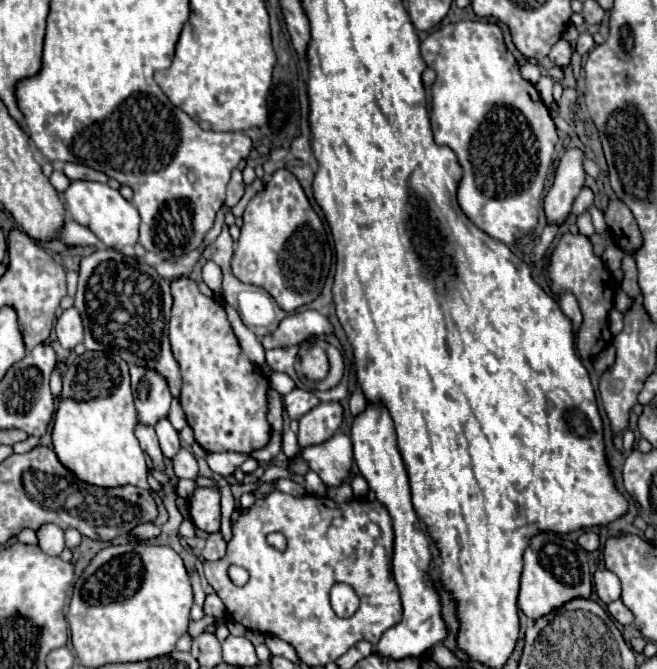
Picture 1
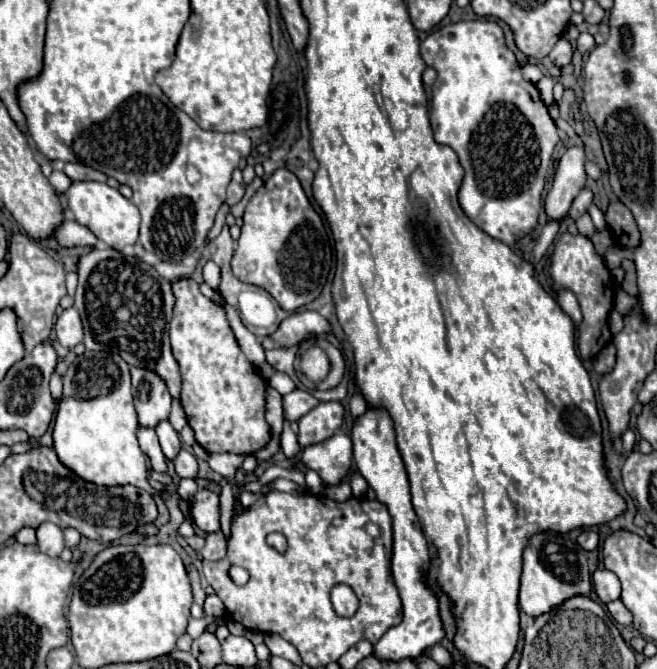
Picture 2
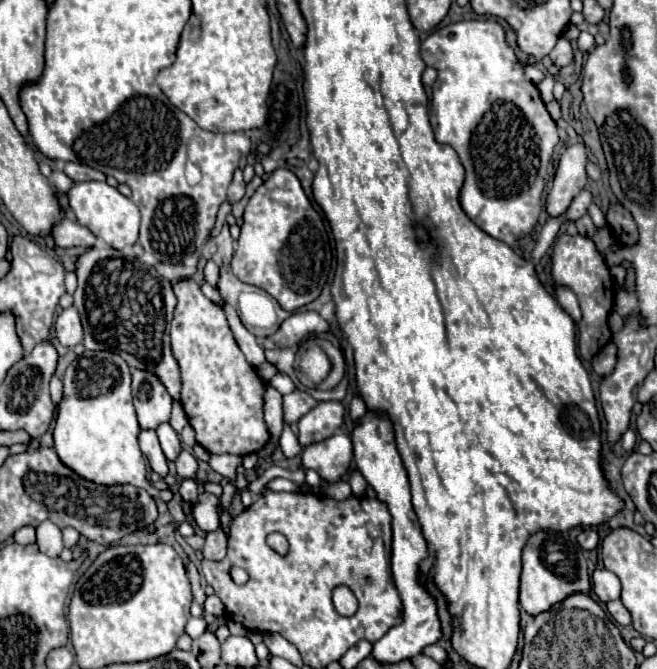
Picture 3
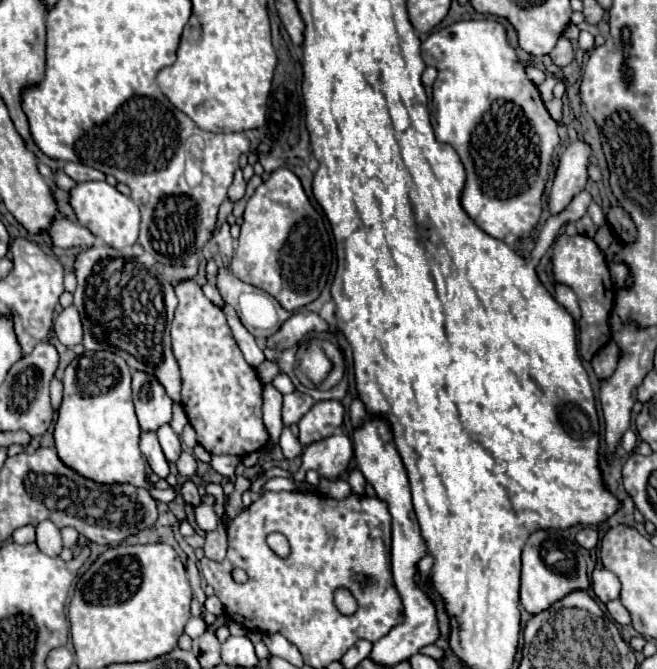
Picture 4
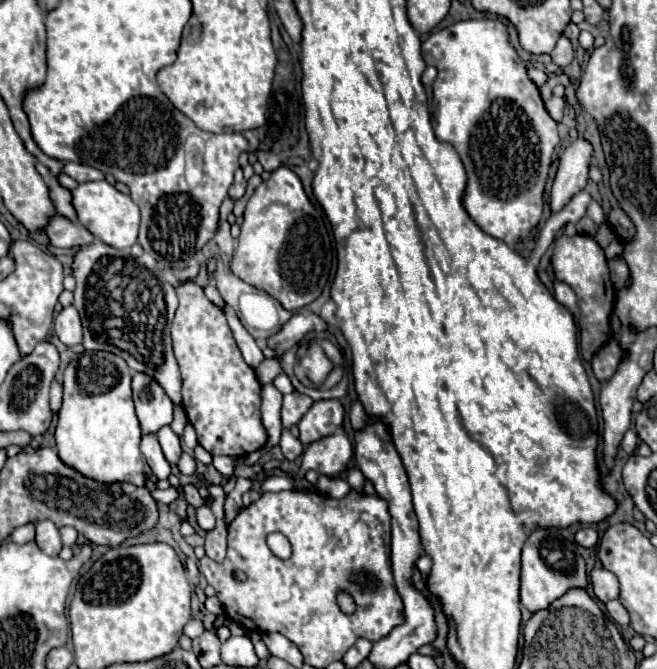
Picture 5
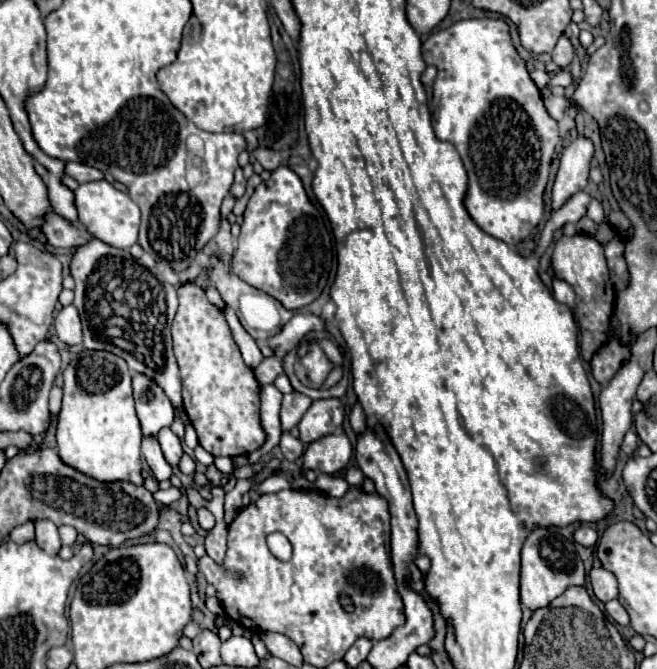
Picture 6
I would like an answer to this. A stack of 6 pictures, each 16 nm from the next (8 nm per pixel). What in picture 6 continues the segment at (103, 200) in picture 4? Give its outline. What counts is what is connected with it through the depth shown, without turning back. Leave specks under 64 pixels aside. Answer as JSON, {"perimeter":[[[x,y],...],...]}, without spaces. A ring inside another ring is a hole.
{"perimeter":[[[98,180],[98,182],[80,184],[78,190],[74,190],[74,194],[76,194],[78,218],[92,236],[114,248],[130,248],[132,244],[136,244],[138,226],[140,226],[140,208],[126,192],[116,190],[106,180]]]}

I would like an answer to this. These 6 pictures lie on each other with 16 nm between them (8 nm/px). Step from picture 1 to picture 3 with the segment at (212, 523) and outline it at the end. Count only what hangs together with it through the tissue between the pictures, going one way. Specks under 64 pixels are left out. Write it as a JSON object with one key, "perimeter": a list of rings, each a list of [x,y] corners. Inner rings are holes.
{"perimeter":[[[200,494],[200,502],[194,506],[194,518],[196,518],[196,524],[204,530],[204,532],[210,532],[210,530],[216,530],[218,528],[218,514],[216,514],[216,496],[214,494]]]}

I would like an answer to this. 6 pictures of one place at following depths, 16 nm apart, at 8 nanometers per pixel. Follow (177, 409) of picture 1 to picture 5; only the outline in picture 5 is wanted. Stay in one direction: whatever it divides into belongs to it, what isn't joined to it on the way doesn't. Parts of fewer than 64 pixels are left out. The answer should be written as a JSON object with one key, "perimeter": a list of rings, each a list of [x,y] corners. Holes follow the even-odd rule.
{"perimeter":[[[174,408],[174,422],[170,424],[170,428],[182,436],[184,434],[184,426],[186,426],[186,418],[184,418],[184,410],[182,408]]]}

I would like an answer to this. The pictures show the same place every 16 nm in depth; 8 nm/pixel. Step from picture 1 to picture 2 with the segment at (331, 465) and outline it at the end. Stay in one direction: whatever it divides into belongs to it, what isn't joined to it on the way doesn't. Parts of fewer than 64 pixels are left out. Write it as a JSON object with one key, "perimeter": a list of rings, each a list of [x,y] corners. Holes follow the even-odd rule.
{"perimeter":[[[334,434],[320,444],[306,446],[302,462],[307,469],[316,470],[326,484],[338,484],[350,472],[352,440],[346,434]]]}

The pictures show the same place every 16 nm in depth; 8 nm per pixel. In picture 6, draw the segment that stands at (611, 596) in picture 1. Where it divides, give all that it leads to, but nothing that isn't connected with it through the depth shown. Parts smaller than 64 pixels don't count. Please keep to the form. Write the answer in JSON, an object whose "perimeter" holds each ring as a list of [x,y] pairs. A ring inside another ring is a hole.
{"perimeter":[[[592,568],[588,572],[588,578],[590,578],[592,592],[600,602],[608,602],[618,596],[618,582],[612,572],[608,572],[604,568]]]}

